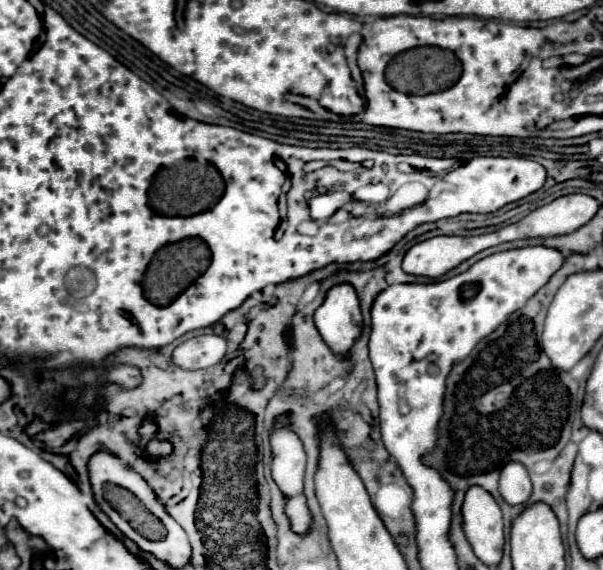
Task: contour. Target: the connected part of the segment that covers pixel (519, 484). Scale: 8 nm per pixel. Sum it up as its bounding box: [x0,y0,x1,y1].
[499,462,531,504]

